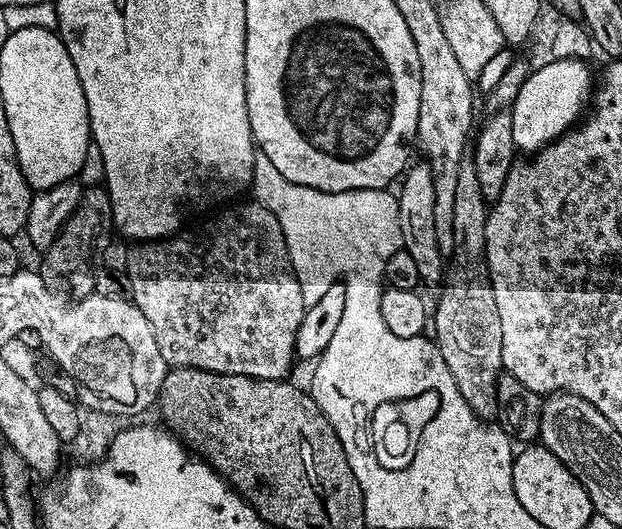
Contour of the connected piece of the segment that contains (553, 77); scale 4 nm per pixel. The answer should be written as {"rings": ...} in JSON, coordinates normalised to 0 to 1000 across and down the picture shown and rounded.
{"rings":[[[887,112],[868,129],[857,132],[846,153],[833,166],[833,183],[822,198],[823,242],[826,244],[826,274],[842,289],[860,289],[879,270],[889,270],[900,255],[908,255],[928,238],[929,227],[941,216],[955,180],[955,134],[936,112]]]}

